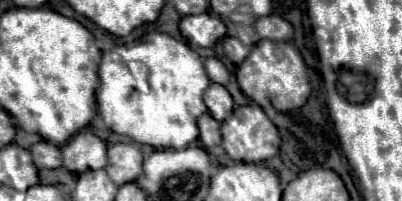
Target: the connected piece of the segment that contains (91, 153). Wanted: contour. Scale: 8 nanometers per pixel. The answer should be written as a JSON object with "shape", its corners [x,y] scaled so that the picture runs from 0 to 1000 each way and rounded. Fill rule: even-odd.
{"shape":[[[197,657],[157,726],[157,826],[192,866],[261,836],[266,716],[226,657]]]}

